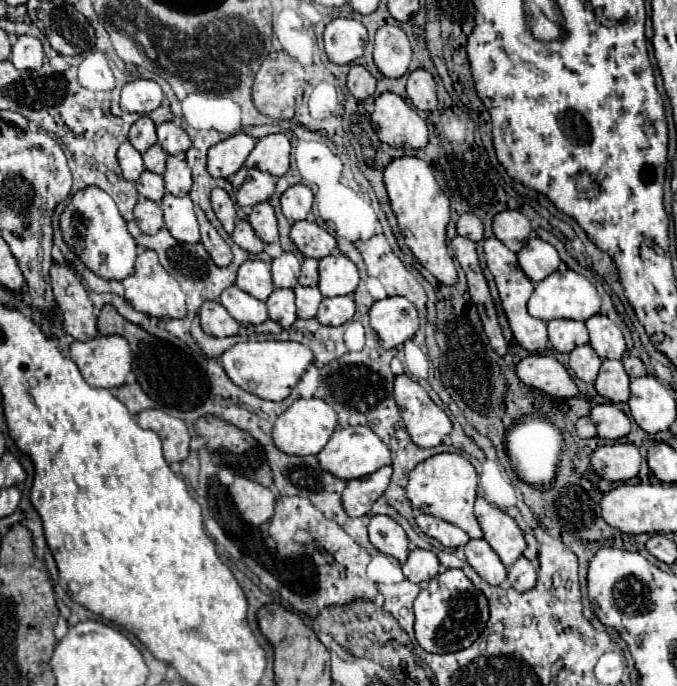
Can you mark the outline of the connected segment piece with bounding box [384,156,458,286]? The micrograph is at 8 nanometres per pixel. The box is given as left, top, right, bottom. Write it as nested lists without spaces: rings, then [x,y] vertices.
[[[402,156],[384,168],[384,186],[390,198],[390,208],[398,220],[400,234],[416,260],[442,284],[456,284],[456,268],[446,248],[446,226],[450,222],[450,202],[436,184],[428,164],[416,156]]]

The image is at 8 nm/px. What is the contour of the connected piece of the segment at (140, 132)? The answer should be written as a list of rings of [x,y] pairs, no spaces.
[[[140,116],[130,132],[128,132],[128,142],[140,152],[144,154],[152,144],[156,144],[156,124],[148,118],[148,116]]]

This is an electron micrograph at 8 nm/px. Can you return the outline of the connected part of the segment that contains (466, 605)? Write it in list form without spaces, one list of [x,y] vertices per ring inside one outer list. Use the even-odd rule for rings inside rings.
[[[444,570],[436,574],[414,600],[414,634],[424,652],[450,654],[468,648],[484,630],[488,622],[486,596],[466,578],[462,570]]]

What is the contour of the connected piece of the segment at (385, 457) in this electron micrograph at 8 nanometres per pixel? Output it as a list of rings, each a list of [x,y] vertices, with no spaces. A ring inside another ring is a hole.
[[[346,426],[340,430],[336,428],[328,444],[316,454],[316,458],[326,472],[334,474],[340,480],[354,480],[360,476],[368,476],[378,468],[392,464],[388,448],[384,448],[384,442],[368,426]]]

